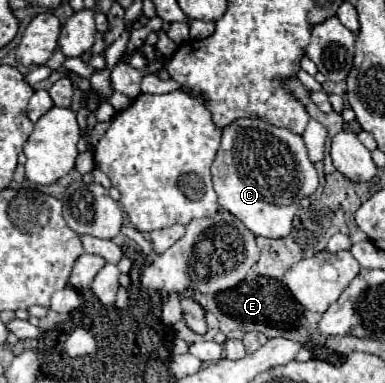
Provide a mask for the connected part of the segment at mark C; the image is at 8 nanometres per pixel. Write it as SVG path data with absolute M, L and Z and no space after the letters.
M241 117L223 129L211 175L219 205L233 213L255 235L271 239L291 233L291 221L301 207L301 199L309 197L319 185L303 137L255 117Z

